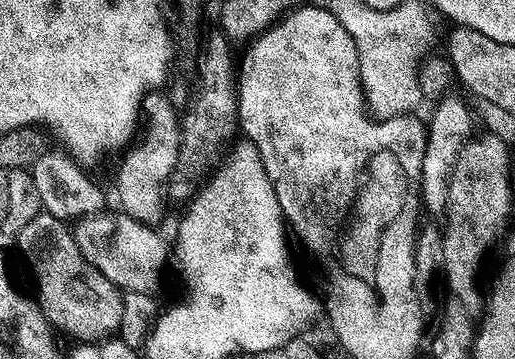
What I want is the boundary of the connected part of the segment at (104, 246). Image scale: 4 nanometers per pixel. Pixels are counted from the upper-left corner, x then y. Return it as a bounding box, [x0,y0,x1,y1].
[74,210,169,296]

